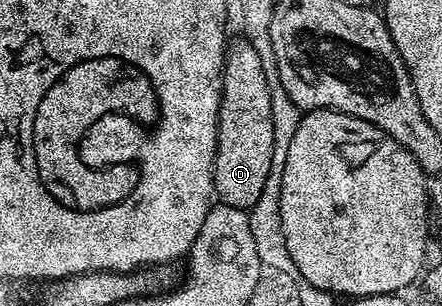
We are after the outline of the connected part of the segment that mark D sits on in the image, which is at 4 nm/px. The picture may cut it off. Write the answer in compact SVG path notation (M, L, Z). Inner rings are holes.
M239 36L239 39L228 41L227 55L223 61L223 99L219 109L219 127L217 128L217 148L215 149L215 188L214 193L218 201L225 205L232 205L233 208L250 211L253 204L261 197L261 188L265 188L265 180L269 180L269 168L273 168L273 104L269 100L269 80L265 80L265 68L261 68L261 56L257 56L257 48L248 42L246 37Z

